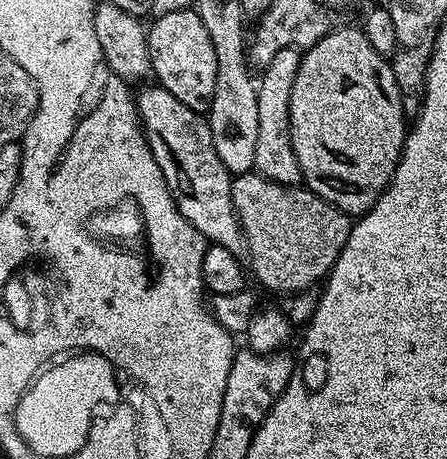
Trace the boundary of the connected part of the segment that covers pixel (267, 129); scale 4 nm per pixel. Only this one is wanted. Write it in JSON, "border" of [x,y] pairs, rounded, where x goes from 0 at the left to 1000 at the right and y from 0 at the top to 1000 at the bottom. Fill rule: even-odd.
{"border":[[[664,107],[617,113],[617,122],[584,155],[586,172],[575,172],[577,216],[573,237],[582,259],[582,281],[573,285],[573,349],[568,370],[600,392],[638,405],[664,405],[676,397],[671,357],[653,322],[649,294],[649,211],[653,183],[662,183],[667,142],[676,137],[676,118]]]}

